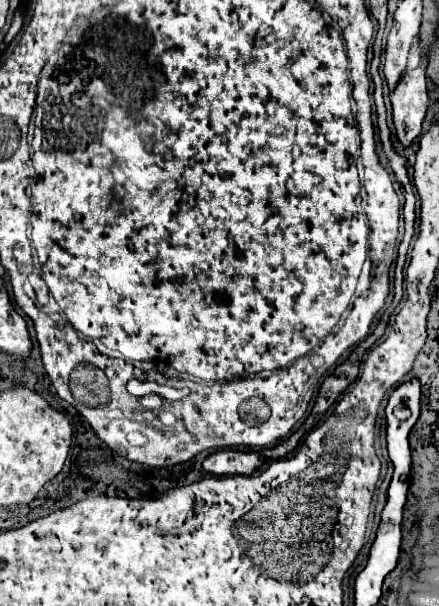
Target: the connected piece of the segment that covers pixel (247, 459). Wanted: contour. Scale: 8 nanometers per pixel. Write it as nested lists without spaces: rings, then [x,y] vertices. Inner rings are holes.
[[[219,450],[205,458],[203,470],[213,476],[249,476],[255,474],[263,466],[263,458],[259,452],[247,450]]]

